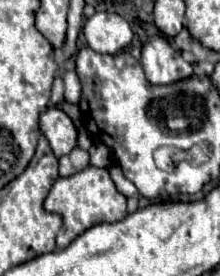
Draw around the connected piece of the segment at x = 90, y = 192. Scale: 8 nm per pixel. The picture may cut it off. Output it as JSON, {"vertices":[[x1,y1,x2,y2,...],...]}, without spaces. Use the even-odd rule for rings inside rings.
{"vertices":[[88,165,86,169,70,175,70,177,58,177,56,183,50,189,50,195,44,201,44,207,46,207,46,211,60,213,62,219,64,219,62,229,56,235,58,247,66,247,84,229,96,225,100,221,114,223,114,221,120,221,128,215,126,197,122,193,118,193,118,189,114,187,108,169,100,169,100,167,94,167,94,165]]}

